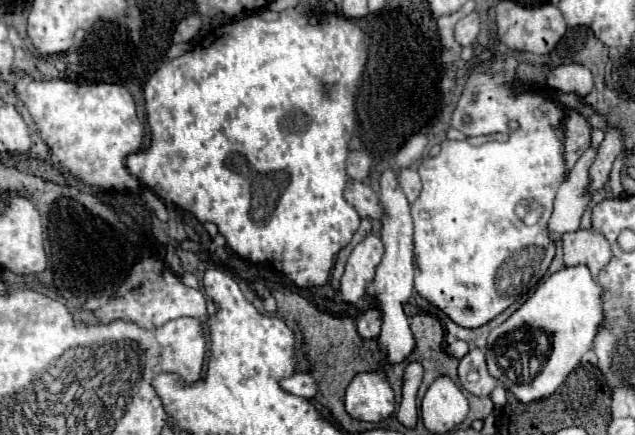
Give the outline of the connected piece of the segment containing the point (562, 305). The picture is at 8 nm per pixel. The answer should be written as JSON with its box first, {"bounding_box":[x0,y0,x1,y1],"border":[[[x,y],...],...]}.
{"bounding_box":[488,265,602,403],"border":[[[584,265],[560,269],[558,273],[550,275],[544,283],[540,283],[538,289],[532,293],[532,297],[520,309],[516,309],[502,325],[498,325],[490,331],[488,343],[494,343],[502,333],[510,333],[514,329],[520,329],[522,325],[530,325],[530,319],[544,319],[544,323],[548,327],[548,335],[550,335],[550,345],[552,345],[546,361],[540,367],[540,373],[534,377],[534,383],[504,381],[506,375],[498,375],[498,369],[494,373],[494,357],[488,361],[490,375],[496,377],[522,403],[550,397],[564,383],[564,379],[570,375],[570,371],[580,363],[582,355],[586,351],[593,351],[592,339],[602,321],[602,287],[592,279],[588,267],[584,267]]]}

